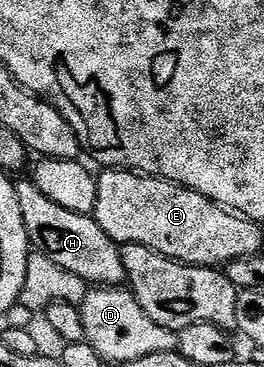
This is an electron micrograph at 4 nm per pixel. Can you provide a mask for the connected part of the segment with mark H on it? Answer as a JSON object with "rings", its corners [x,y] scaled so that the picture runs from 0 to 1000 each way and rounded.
{"rings":[[[95,480],[76,493],[61,499],[72,567],[87,578],[87,610],[102,621],[114,673],[136,689],[170,692],[223,728],[277,741],[352,785],[458,779],[477,766],[458,670],[428,659],[405,632],[390,632],[364,591],[223,567],[208,545],[178,545],[178,534],[148,523],[121,482]]]}

